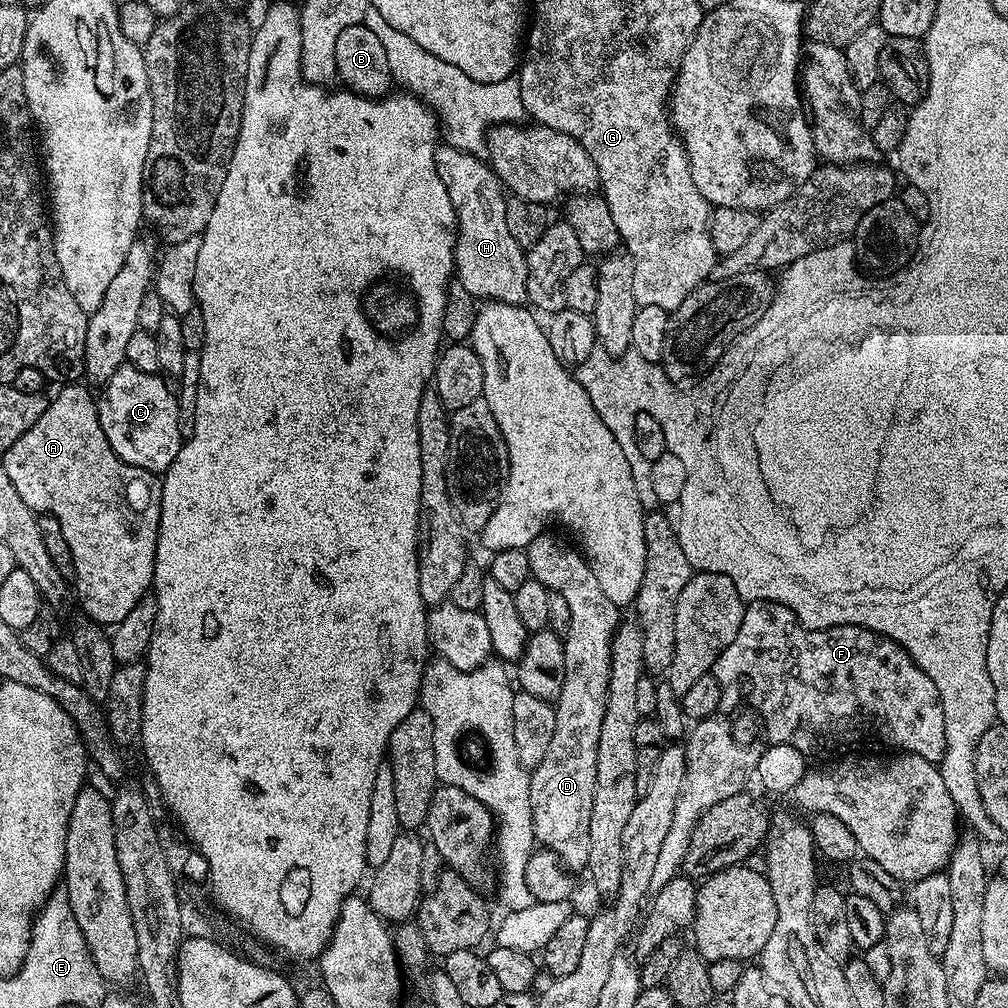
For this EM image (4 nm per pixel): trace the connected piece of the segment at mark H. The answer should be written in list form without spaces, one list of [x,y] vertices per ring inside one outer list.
[[[447,146],[437,147],[436,173],[438,178],[442,178],[442,186],[446,186],[446,194],[450,194],[450,202],[454,206],[456,215],[455,279],[460,280],[462,286],[477,301],[523,305],[528,299],[526,294],[528,258],[525,249],[520,248],[518,242],[514,242],[514,238],[510,238],[510,230],[506,226],[506,189],[504,185],[479,155]]]

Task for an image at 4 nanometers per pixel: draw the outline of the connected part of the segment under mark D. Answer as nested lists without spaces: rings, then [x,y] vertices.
[[[545,534],[534,538],[526,549],[529,558],[531,579],[542,582],[549,592],[562,594],[570,605],[570,626],[563,637],[564,657],[566,658],[566,679],[562,681],[562,694],[554,701],[556,725],[554,738],[550,738],[550,750],[546,758],[530,772],[530,794],[528,809],[532,812],[532,830],[535,843],[542,848],[554,850],[558,858],[569,870],[587,869],[590,854],[590,810],[594,810],[594,788],[598,778],[598,738],[602,738],[602,718],[606,714],[606,694],[610,682],[610,658],[612,639],[616,627],[622,623],[621,609],[598,586],[594,570],[588,568],[588,561],[571,543]]]

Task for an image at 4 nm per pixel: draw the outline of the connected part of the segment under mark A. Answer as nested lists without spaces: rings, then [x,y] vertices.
[[[69,382],[63,385],[59,389],[60,393],[49,399],[48,409],[42,414],[42,418],[38,418],[38,422],[34,422],[34,426],[30,426],[30,430],[26,430],[26,434],[22,434],[22,438],[18,438],[18,442],[14,442],[14,446],[10,446],[2,453],[2,462],[6,466],[6,474],[10,474],[10,482],[14,482],[14,490],[18,490],[18,494],[22,494],[22,502],[26,502],[26,506],[30,506],[32,511],[37,514],[53,516],[58,522],[58,526],[62,526],[66,546],[70,546],[70,554],[74,558],[74,570],[76,571],[74,592],[80,595],[80,604],[84,607],[85,612],[84,616],[89,621],[101,626],[108,626],[108,624],[115,626],[122,622],[122,618],[126,618],[126,614],[130,614],[130,610],[134,610],[134,606],[138,606],[140,599],[149,595],[152,586],[158,526],[160,525],[160,503],[162,502],[160,486],[162,480],[157,473],[147,472],[141,468],[122,463],[118,454],[114,454],[114,450],[110,450],[110,442],[106,442],[106,434],[102,434],[102,422],[98,422],[97,397],[91,396],[82,385],[83,383],[80,382]]]

